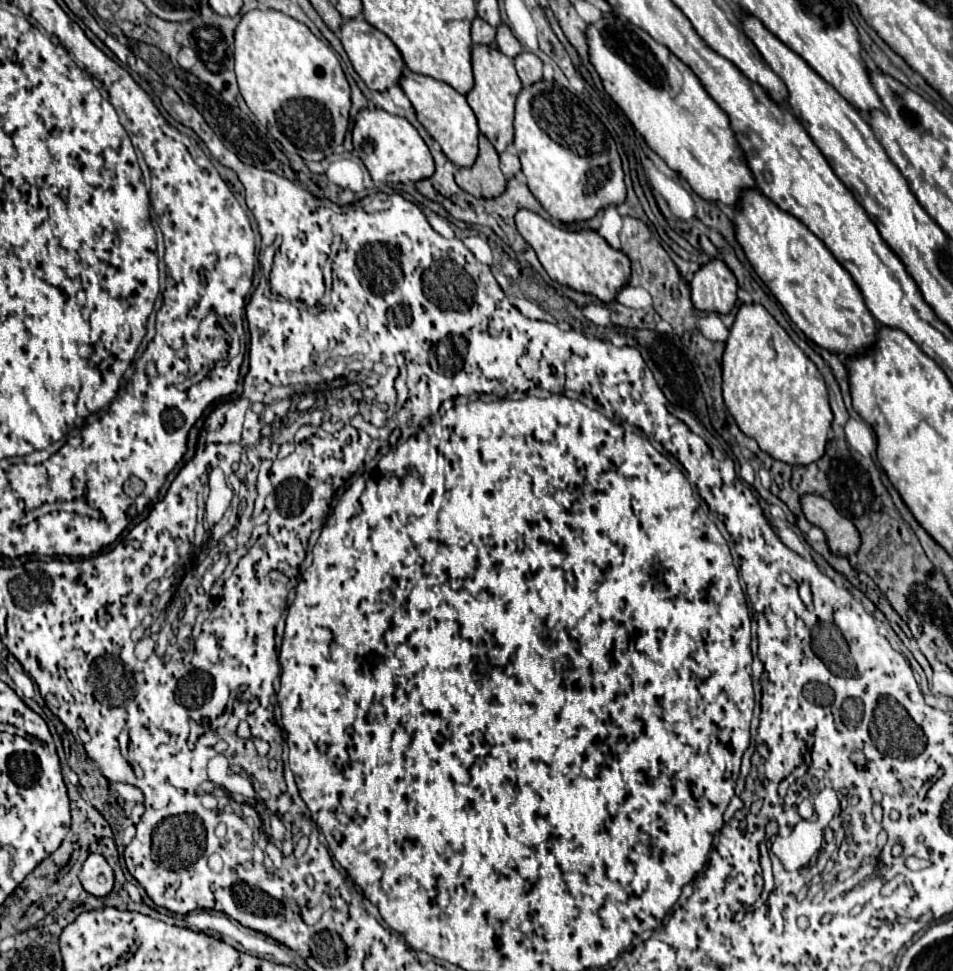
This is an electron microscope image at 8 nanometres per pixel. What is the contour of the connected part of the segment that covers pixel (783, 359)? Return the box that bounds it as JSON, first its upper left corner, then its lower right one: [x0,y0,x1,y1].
[723,304,833,464]

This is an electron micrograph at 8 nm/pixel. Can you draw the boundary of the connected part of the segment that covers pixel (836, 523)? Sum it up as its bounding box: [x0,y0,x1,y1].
[801,494,861,558]

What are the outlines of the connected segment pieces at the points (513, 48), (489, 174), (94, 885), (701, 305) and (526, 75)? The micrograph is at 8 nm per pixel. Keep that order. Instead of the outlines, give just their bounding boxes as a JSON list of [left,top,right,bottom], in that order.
[[497,24,523,58],[455,136,507,198],[79,854,113,896],[689,258,737,314],[515,52,543,86]]

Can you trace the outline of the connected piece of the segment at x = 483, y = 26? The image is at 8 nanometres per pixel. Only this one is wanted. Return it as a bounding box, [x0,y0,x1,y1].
[471,18,495,46]

